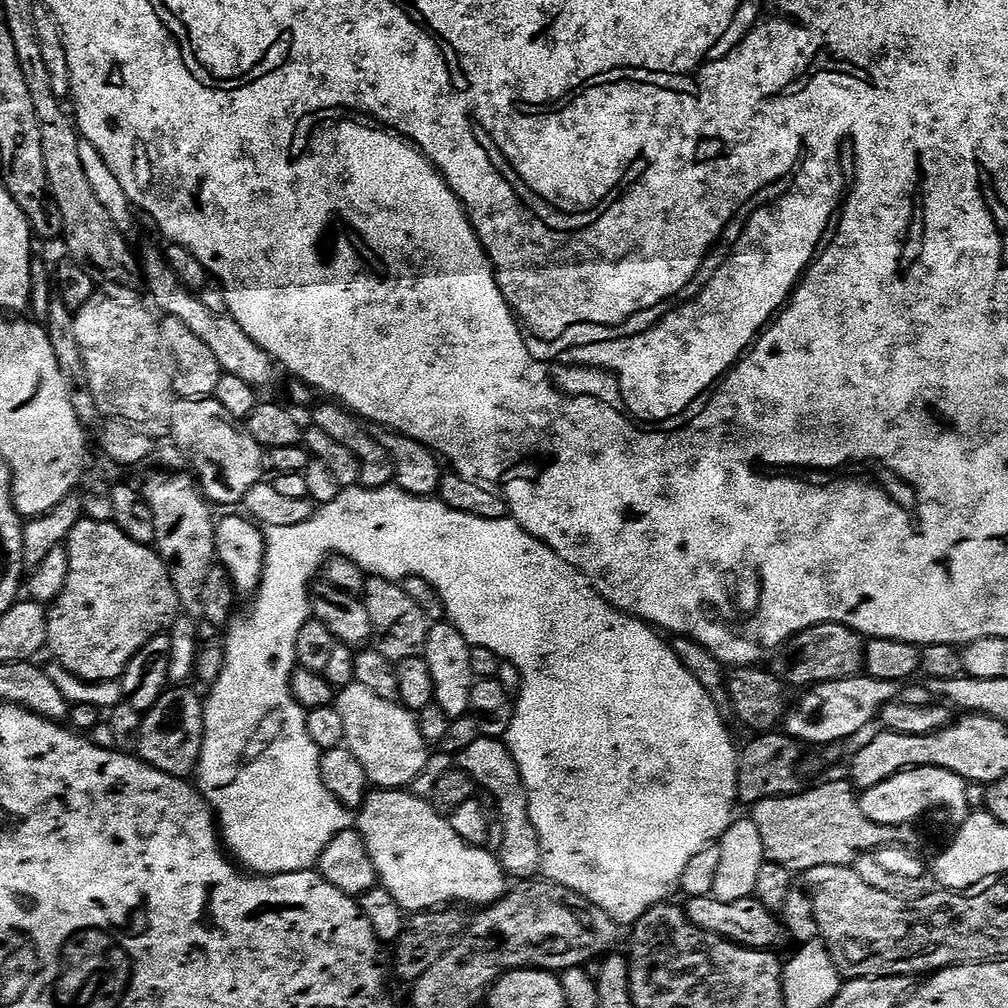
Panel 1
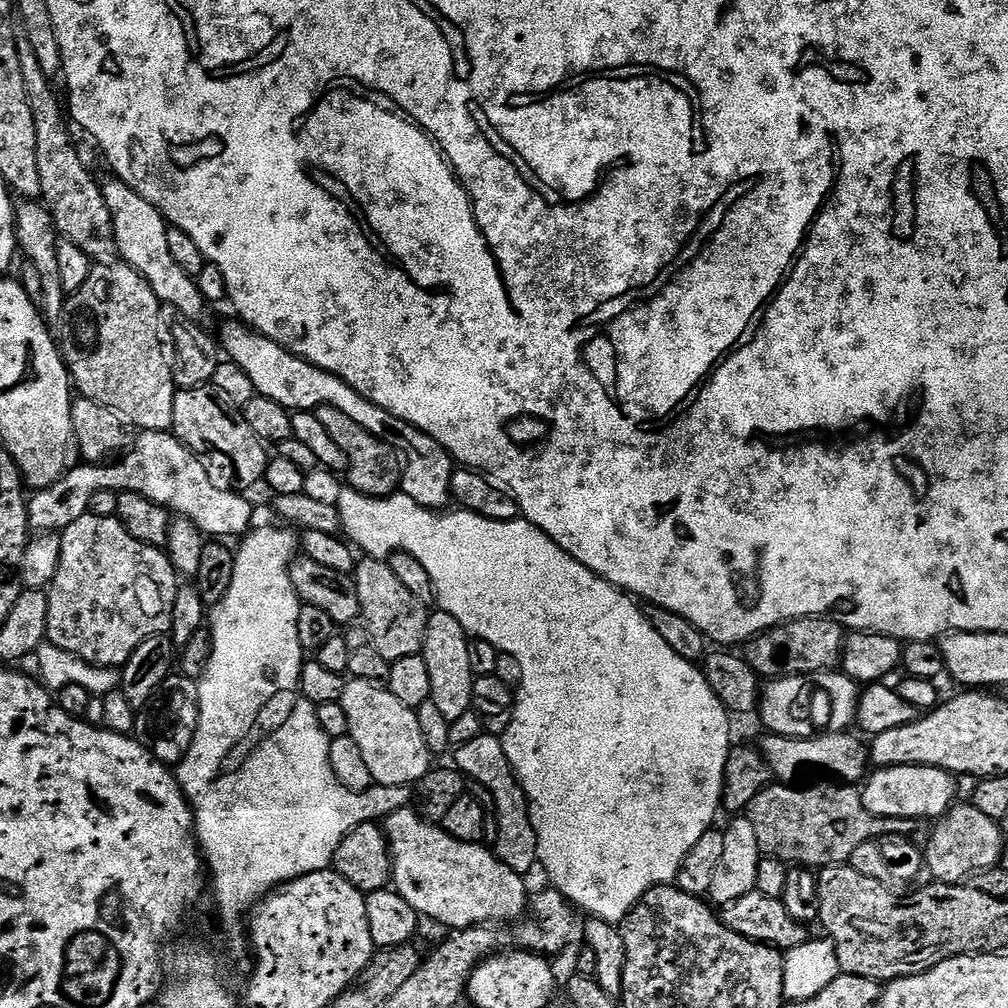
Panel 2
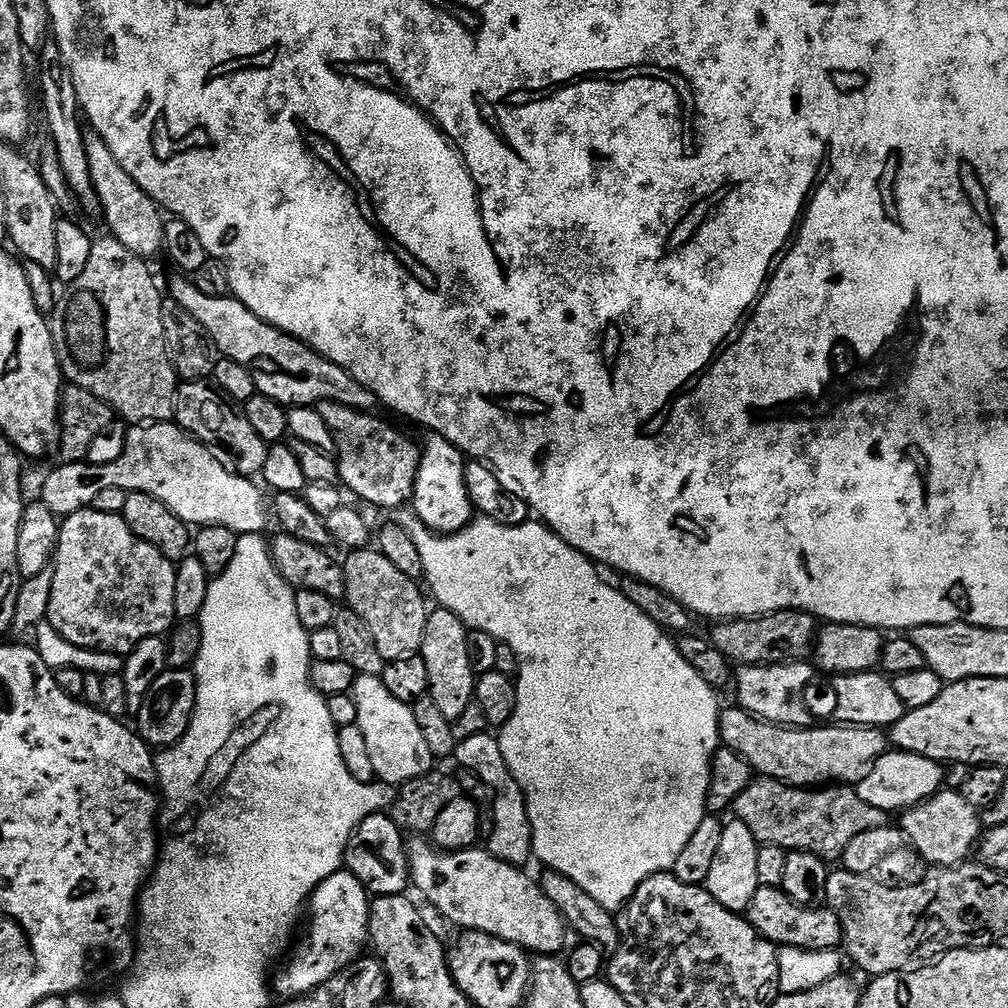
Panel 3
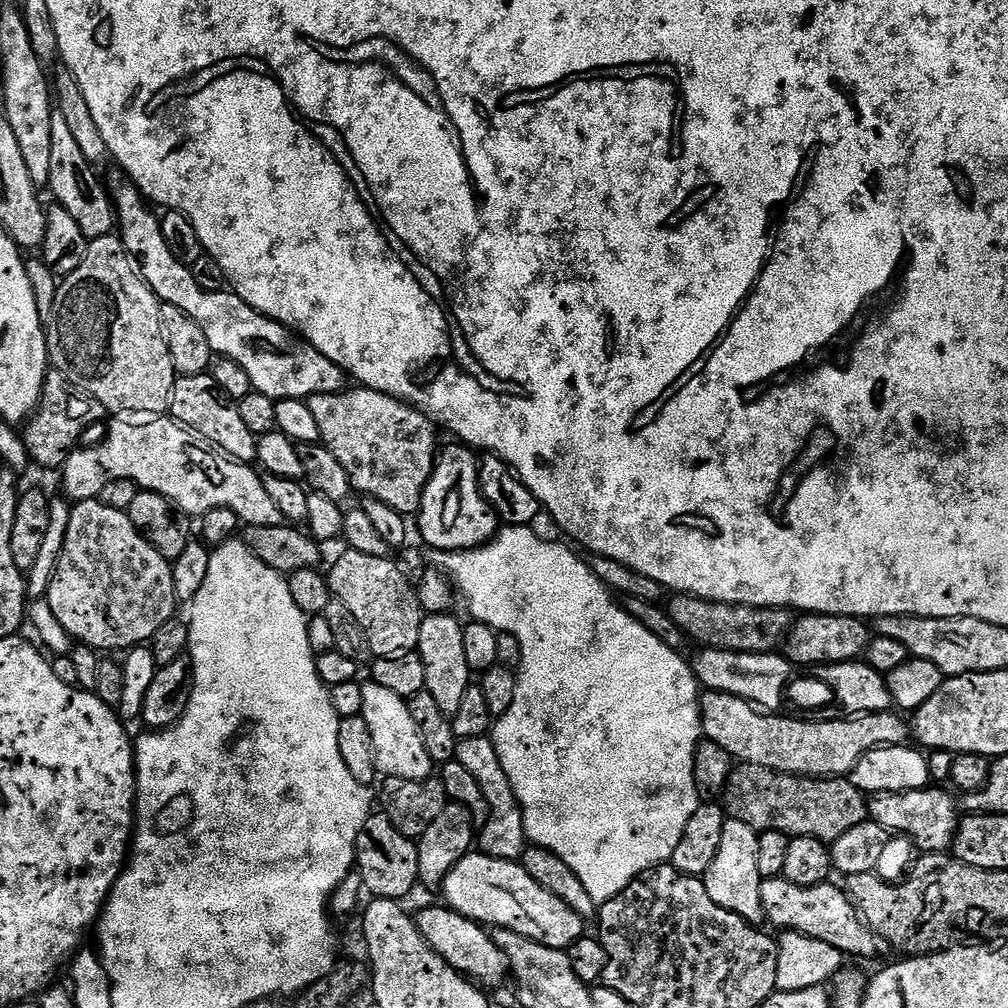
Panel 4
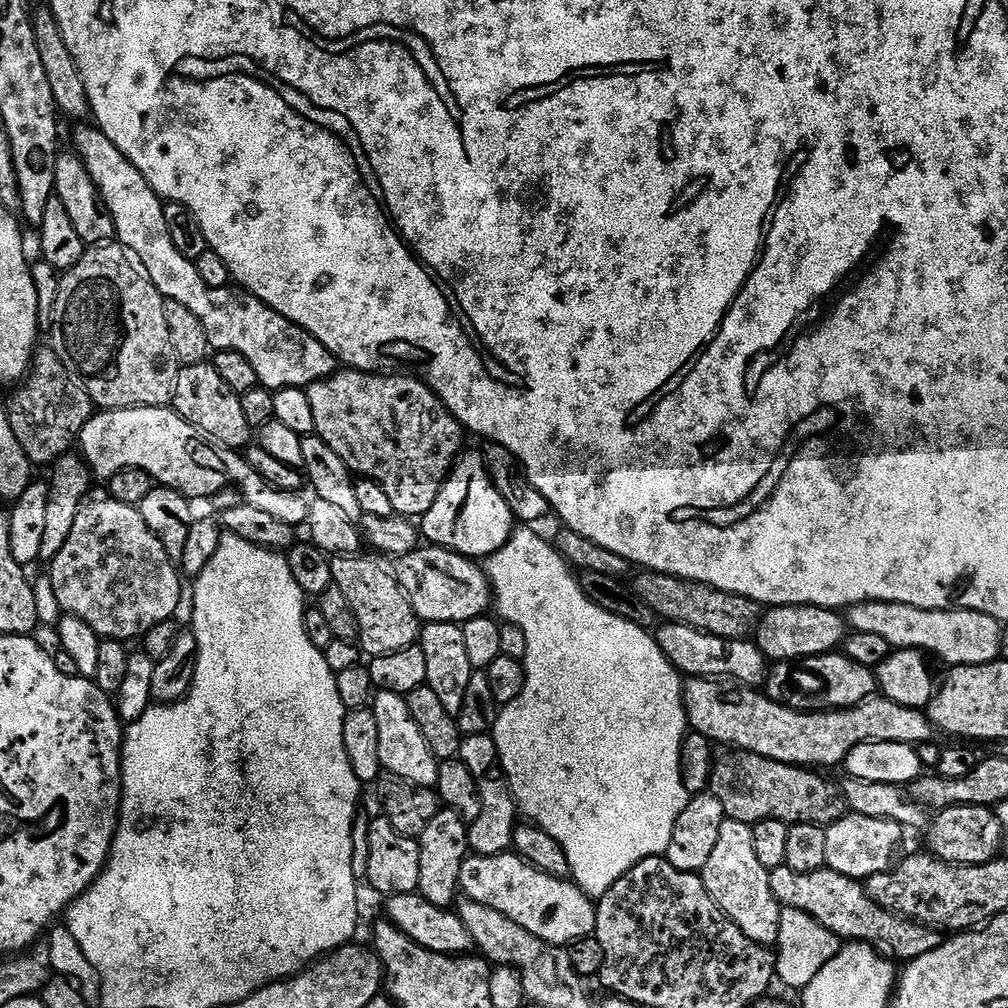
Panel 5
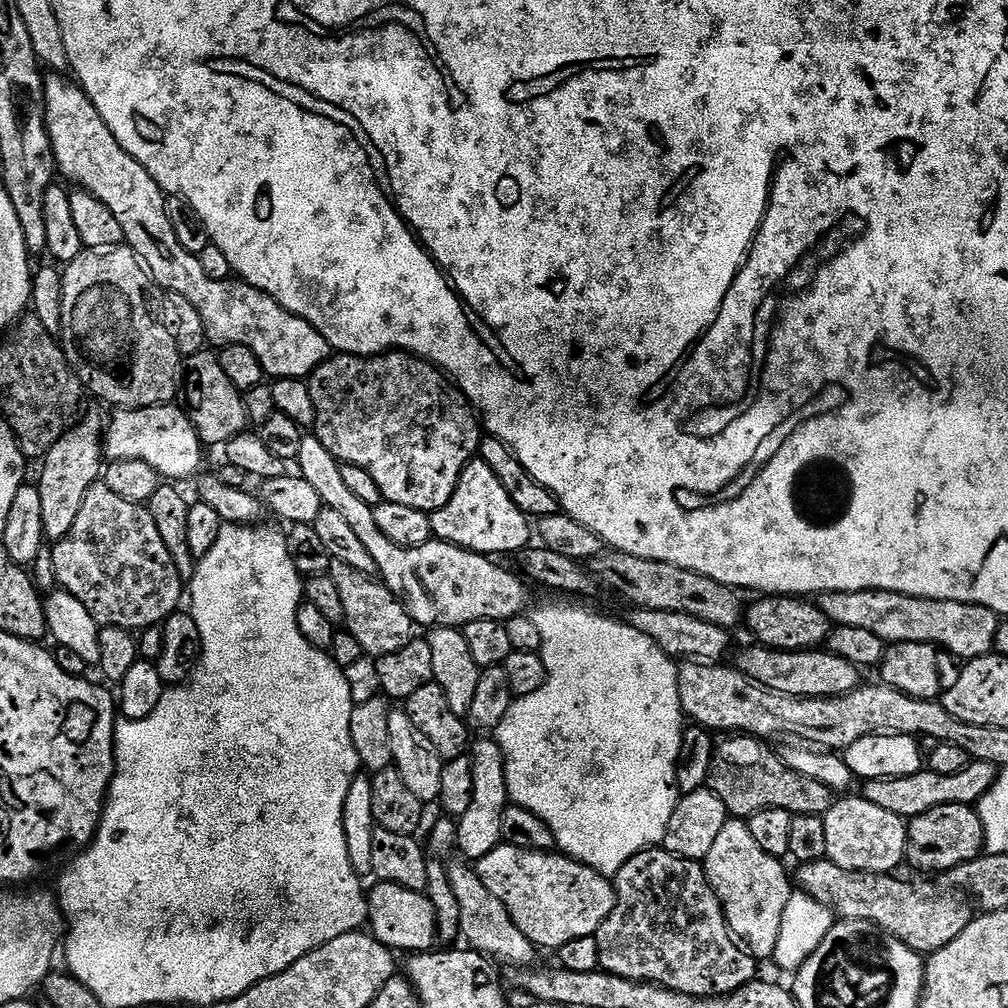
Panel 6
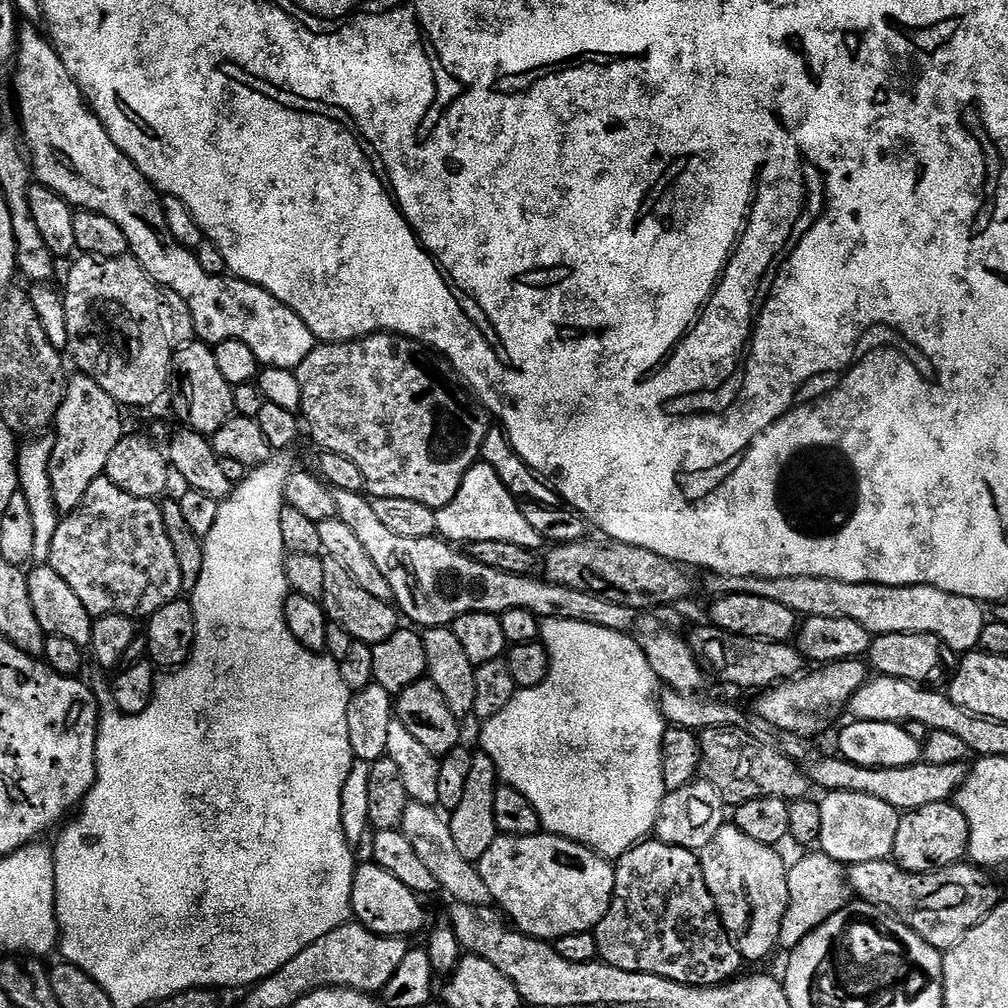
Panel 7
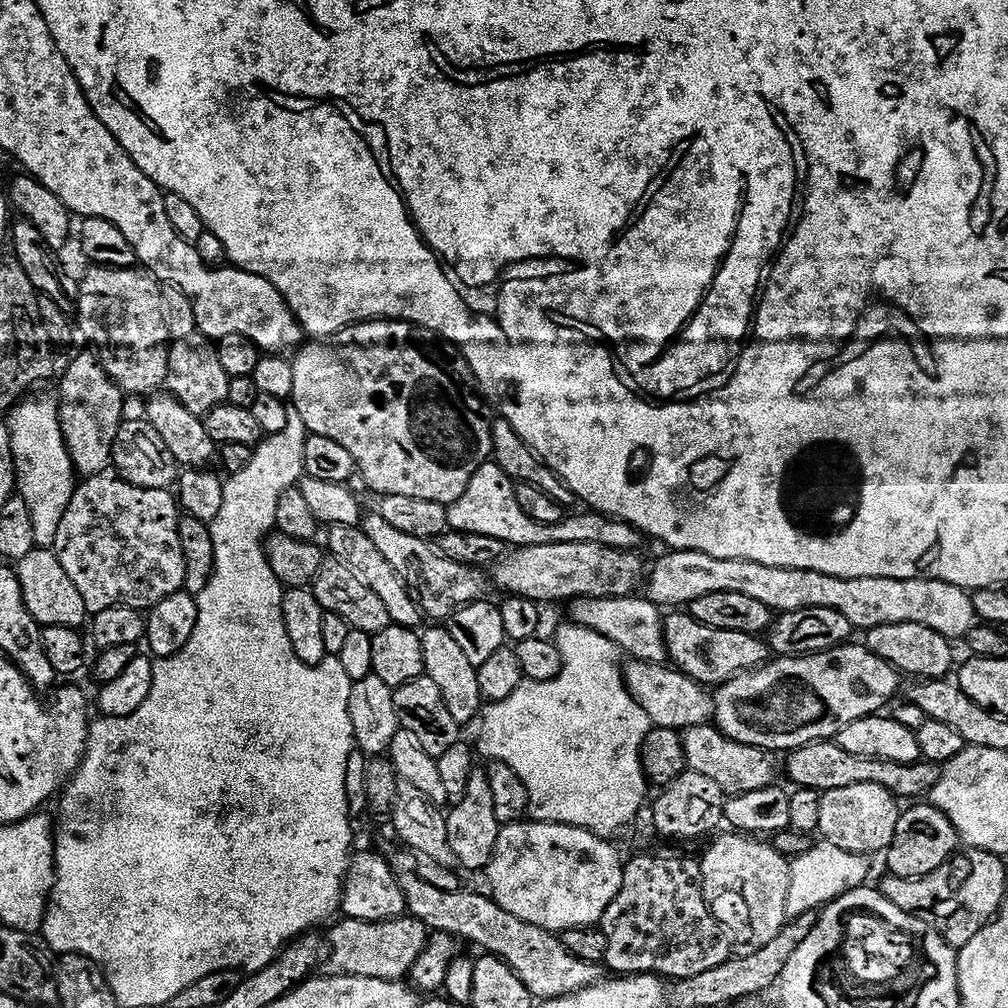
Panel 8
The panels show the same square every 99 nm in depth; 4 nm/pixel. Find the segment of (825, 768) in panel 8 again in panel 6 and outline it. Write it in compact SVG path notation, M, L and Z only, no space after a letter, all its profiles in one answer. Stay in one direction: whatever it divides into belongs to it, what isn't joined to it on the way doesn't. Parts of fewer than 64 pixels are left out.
M971 760L966 770L958 770L958 774L934 774L921 770L918 774L910 774L906 778L890 778L889 780L863 781L862 795L864 799L874 802L874 806L882 806L882 810L890 810L890 814L898 814L911 818L918 814L926 814L926 810L934 810L934 806L950 806L951 804L979 804L980 799L994 786L998 769L996 765L981 760Z

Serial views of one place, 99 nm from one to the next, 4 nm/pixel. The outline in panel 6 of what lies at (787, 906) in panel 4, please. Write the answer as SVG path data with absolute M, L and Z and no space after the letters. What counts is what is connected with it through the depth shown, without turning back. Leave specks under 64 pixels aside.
M827 858L815 860L795 870L795 883L815 900L831 906L837 917L876 924L882 931L921 954L937 952L942 946L954 942L954 938L958 938L958 934L962 934L962 930L966 930L968 923L974 919L970 905L952 896L935 896L932 892L923 892L899 880L896 874L842 870Z

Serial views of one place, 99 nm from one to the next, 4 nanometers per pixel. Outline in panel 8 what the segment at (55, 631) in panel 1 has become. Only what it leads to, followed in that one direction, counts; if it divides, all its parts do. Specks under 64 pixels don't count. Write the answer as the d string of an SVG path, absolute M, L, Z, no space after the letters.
M105 470L96 476L81 479L75 485L70 506L62 514L54 551L62 570L82 594L82 602L90 614L110 606L130 606L150 610L162 598L181 591L186 578L186 558L182 554L182 538L178 538L182 509L169 489L139 488Z

